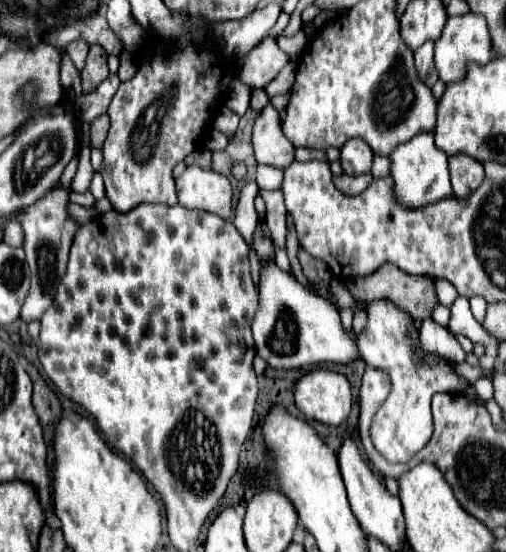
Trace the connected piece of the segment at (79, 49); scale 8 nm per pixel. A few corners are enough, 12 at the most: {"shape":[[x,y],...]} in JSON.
{"shape":[[74,41],[66,53],[74,61],[74,67],[82,71],[88,47],[86,41]]}

